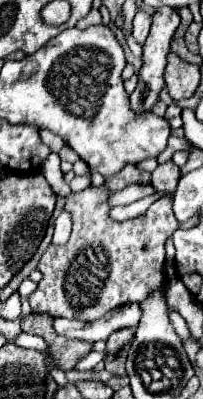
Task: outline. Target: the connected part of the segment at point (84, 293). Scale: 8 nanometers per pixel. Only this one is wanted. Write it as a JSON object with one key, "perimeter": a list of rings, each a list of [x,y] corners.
{"perimeter":[[[127,164],[115,178],[107,180],[105,188],[95,188],[89,186],[79,194],[73,194],[65,210],[71,212],[73,218],[73,234],[65,246],[49,246],[47,252],[43,254],[39,262],[39,270],[43,272],[43,280],[39,282],[39,288],[29,296],[31,308],[37,314],[49,314],[49,316],[61,316],[61,318],[71,318],[71,320],[83,320],[83,322],[95,322],[99,316],[105,316],[107,312],[131,304],[131,302],[141,302],[147,300],[147,294],[151,296],[153,290],[161,290],[167,284],[167,278],[163,274],[165,266],[165,240],[175,232],[179,226],[173,210],[171,210],[171,198],[161,198],[151,204],[151,208],[133,220],[127,222],[113,222],[109,218],[109,206],[107,206],[107,192],[109,190],[121,190],[127,184],[133,182],[151,182],[151,174],[141,174],[133,164]]]}

